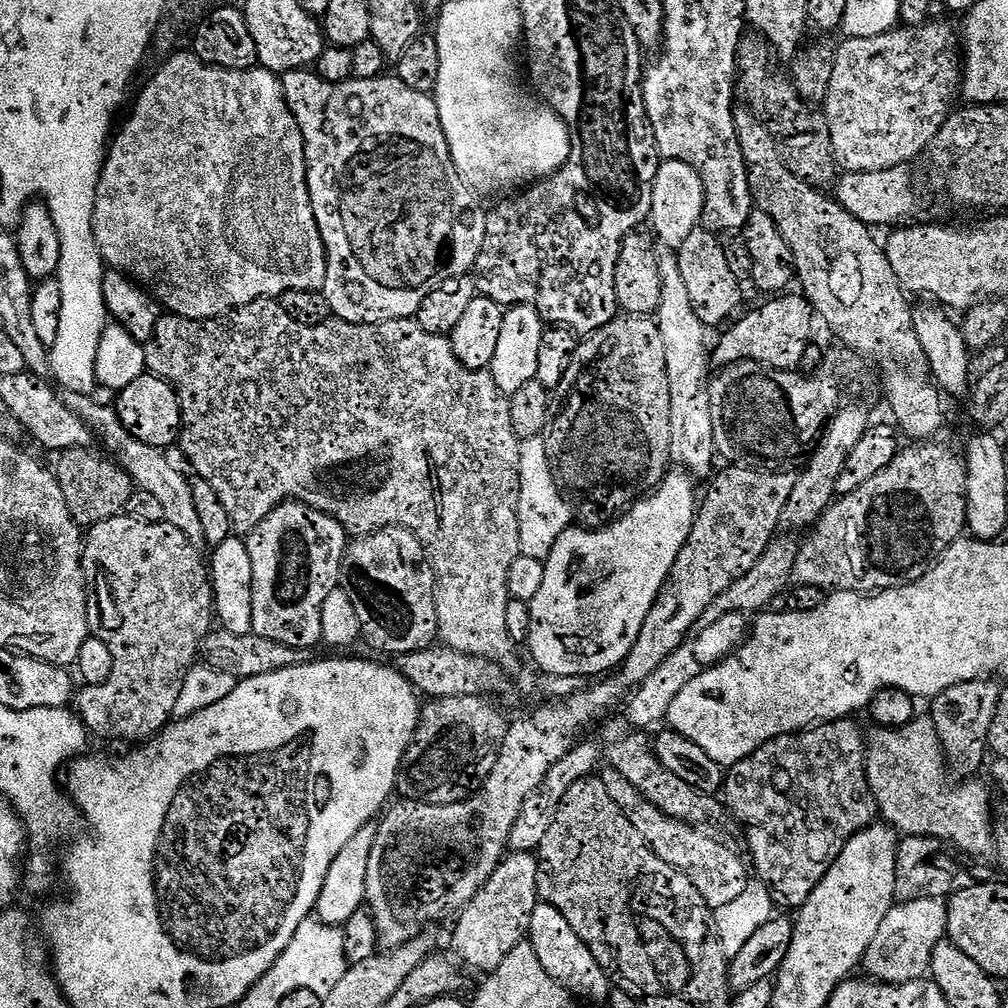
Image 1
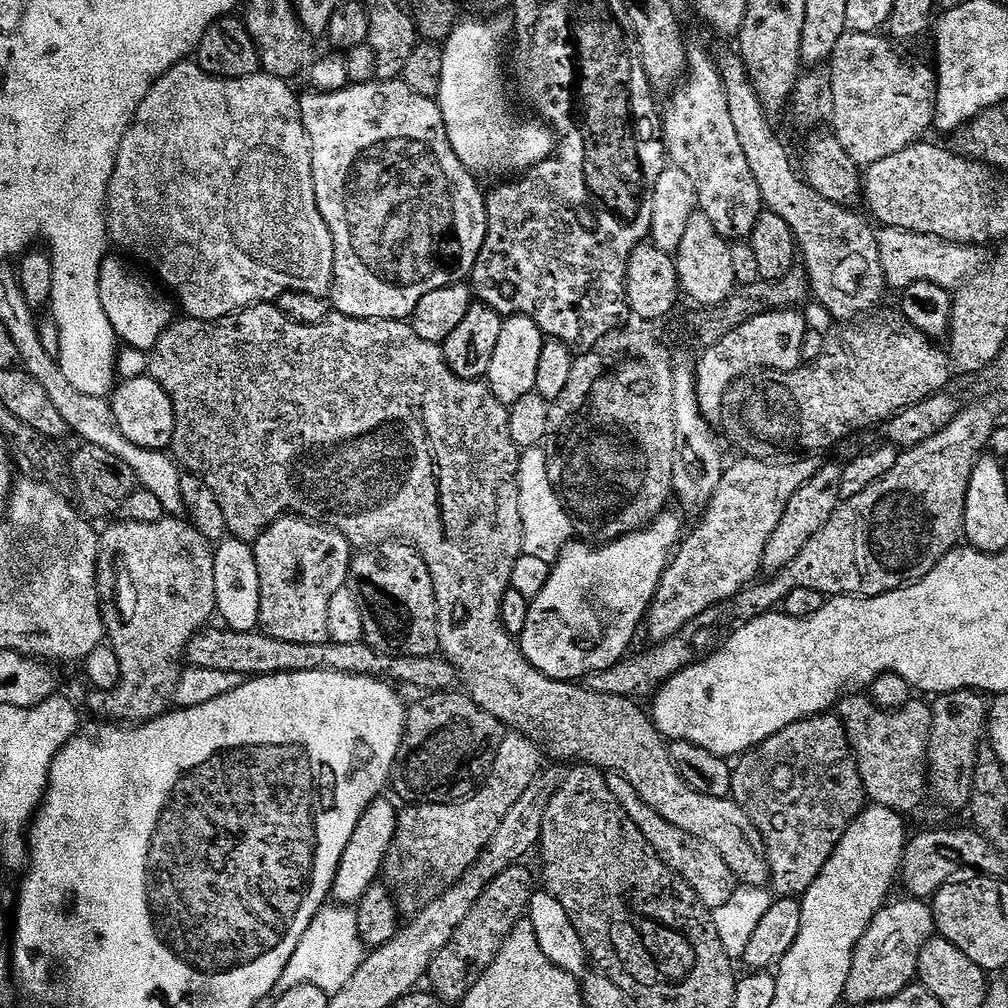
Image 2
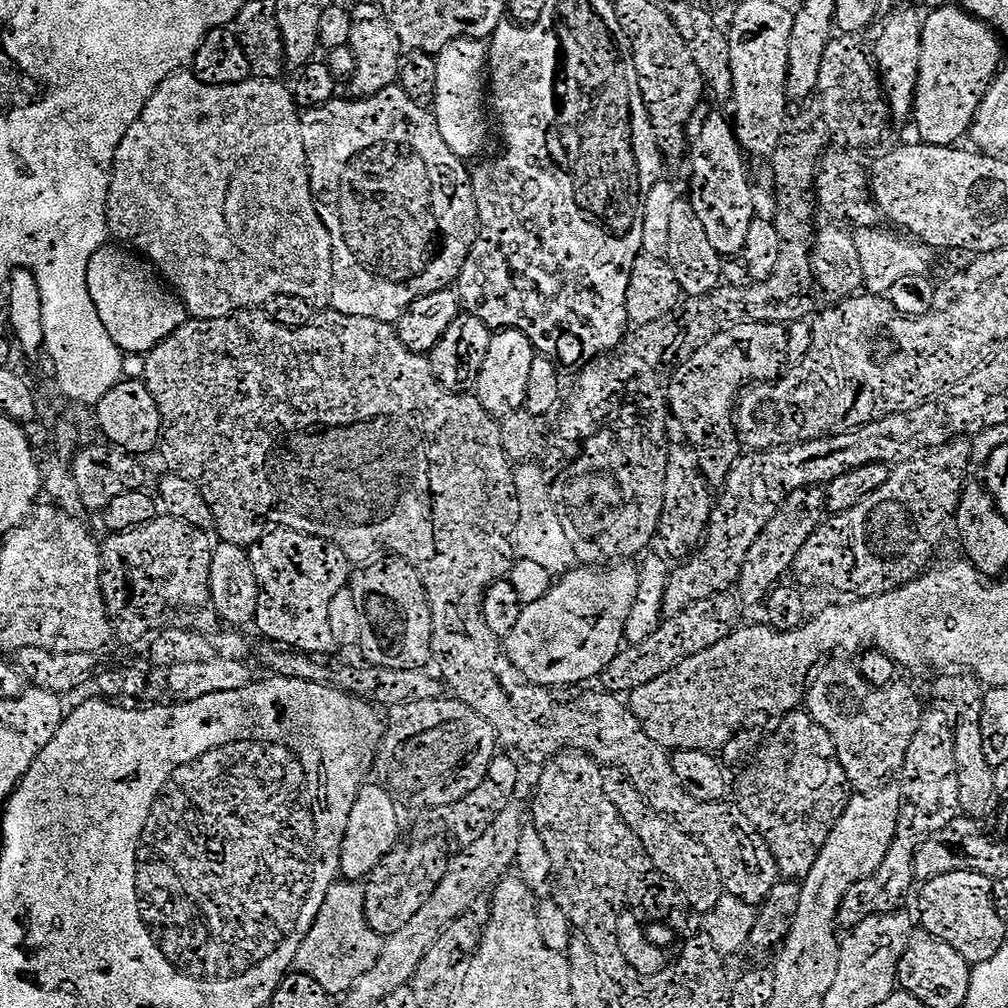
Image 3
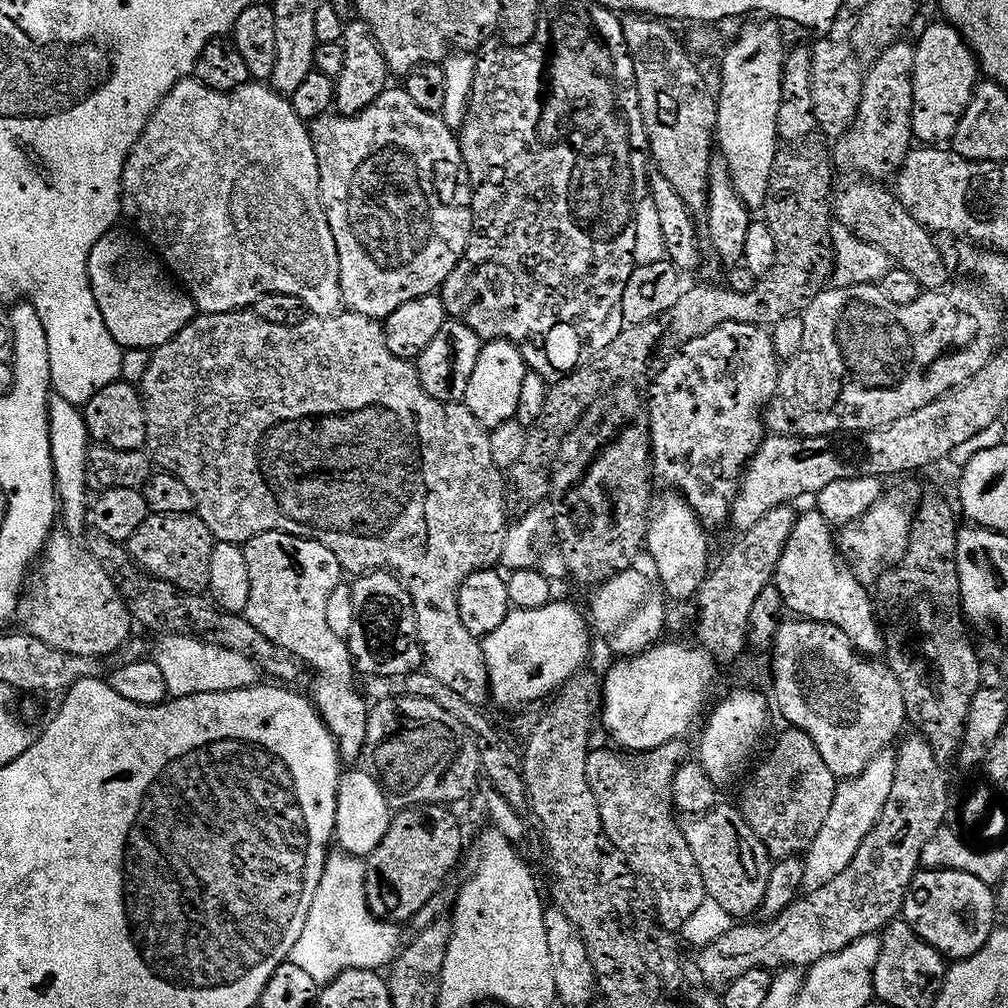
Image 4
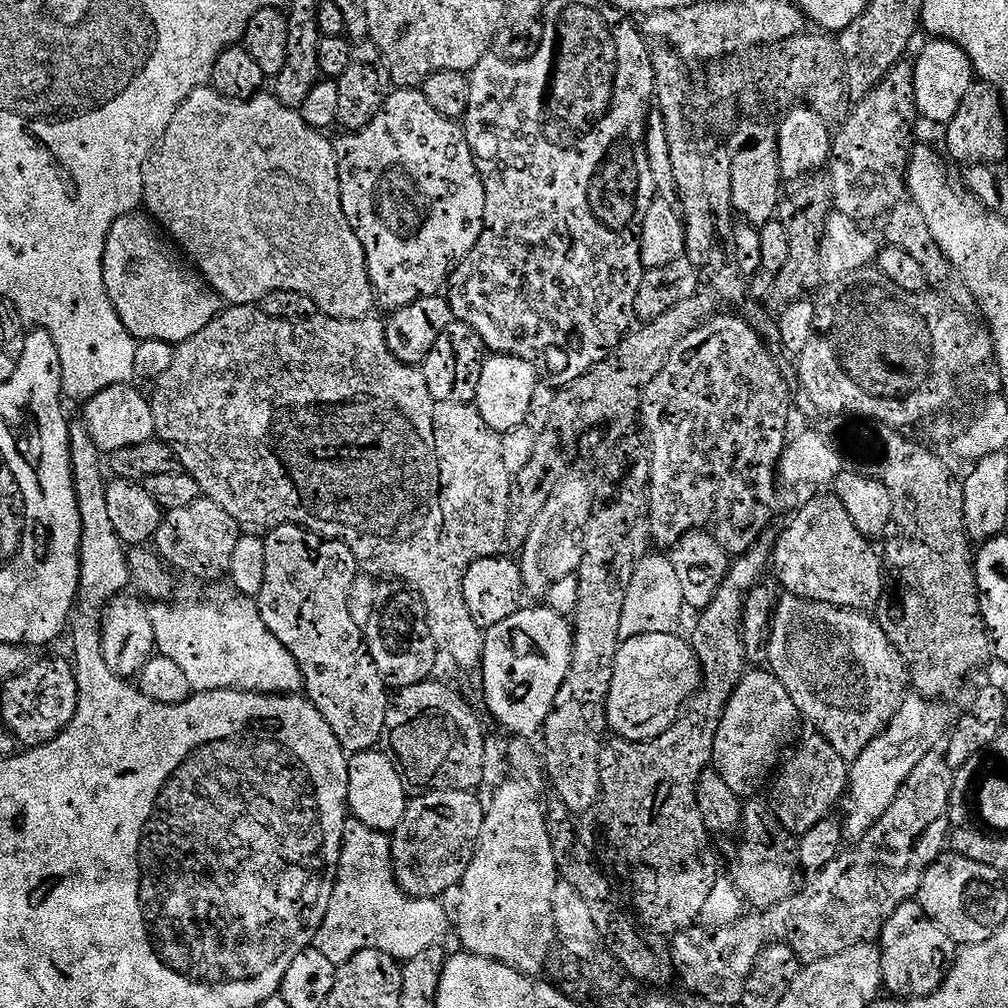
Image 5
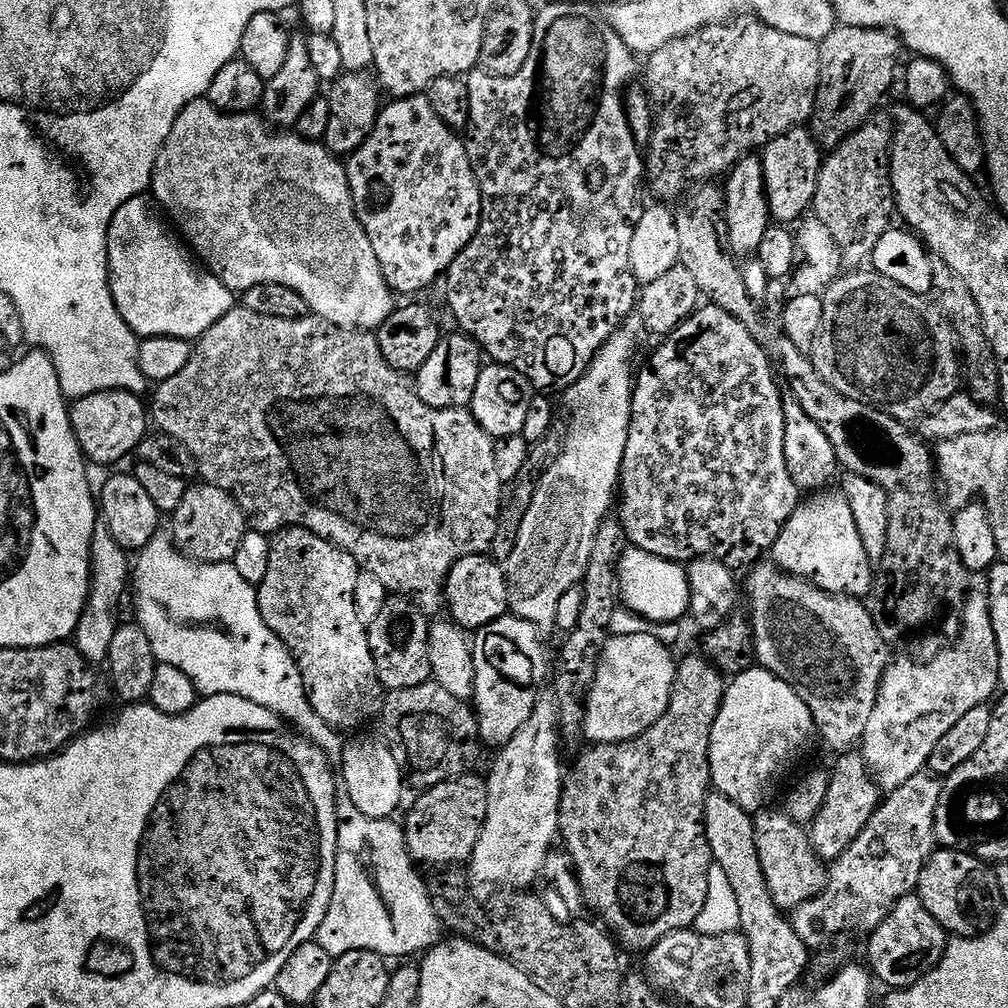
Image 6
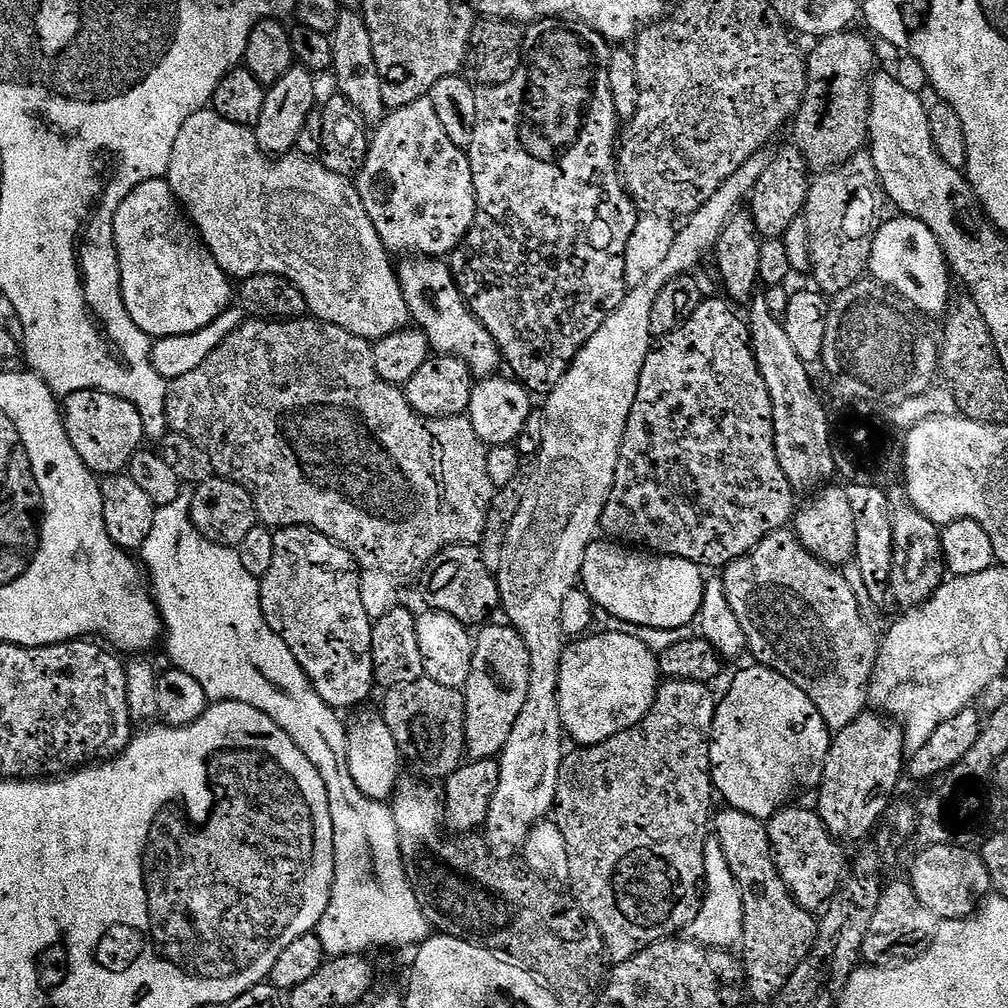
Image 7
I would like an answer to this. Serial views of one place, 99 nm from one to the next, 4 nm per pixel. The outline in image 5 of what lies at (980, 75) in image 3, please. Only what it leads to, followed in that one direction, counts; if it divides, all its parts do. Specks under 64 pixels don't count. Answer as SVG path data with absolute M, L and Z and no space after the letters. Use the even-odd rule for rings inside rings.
M932 38L917 54L912 64L914 72L914 102L921 121L947 126L962 106L962 98L972 89L974 73L970 58L953 40Z

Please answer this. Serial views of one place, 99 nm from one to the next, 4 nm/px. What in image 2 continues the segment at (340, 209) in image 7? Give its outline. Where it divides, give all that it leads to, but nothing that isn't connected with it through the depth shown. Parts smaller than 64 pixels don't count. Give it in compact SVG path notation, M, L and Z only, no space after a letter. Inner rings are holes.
M181 62L175 64L165 76L153 84L152 89L146 94L144 101L138 106L136 117L129 124L126 134L122 138L122 146L118 146L118 154L116 155L116 165L114 166L114 174L110 178L110 186L108 187L108 203L106 205L106 219L108 222L108 235L111 243L121 248L121 253L127 254L129 257L137 256L140 260L145 260L148 264L156 267L158 275L164 279L163 287L165 289L172 288L171 295L185 308L187 315L193 320L217 320L223 316L229 316L232 312L239 312L242 308L251 308L254 304L267 304L274 302L282 294L287 292L305 292L306 294L314 294L315 296L327 297L332 291L332 271L334 270L334 242L330 230L326 226L326 222L322 218L322 214L318 210L318 202L314 194L314 182L312 181L312 147L308 141L308 135L304 129L304 123L300 117L300 101L297 93L292 93L289 81L280 80L277 76L267 74L257 74L254 76L242 76L239 80L222 80L210 74L203 72L199 64L195 62Z

